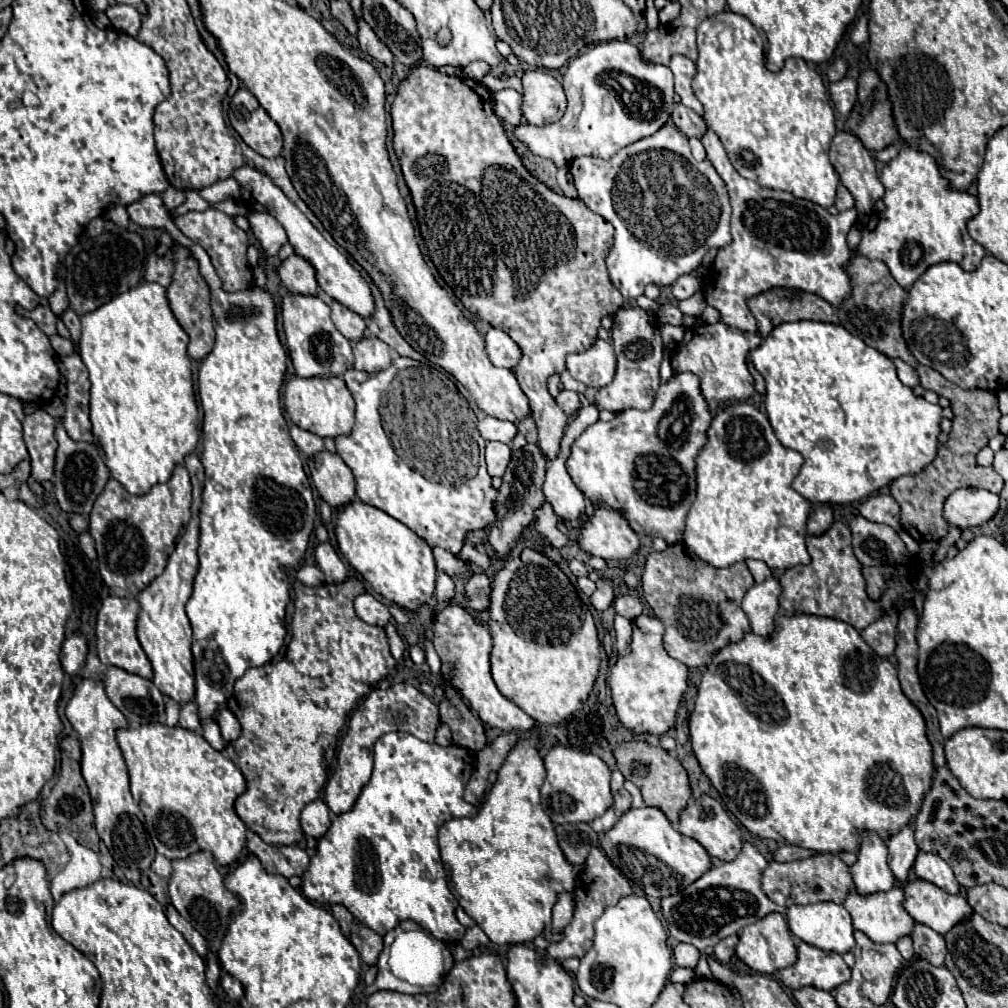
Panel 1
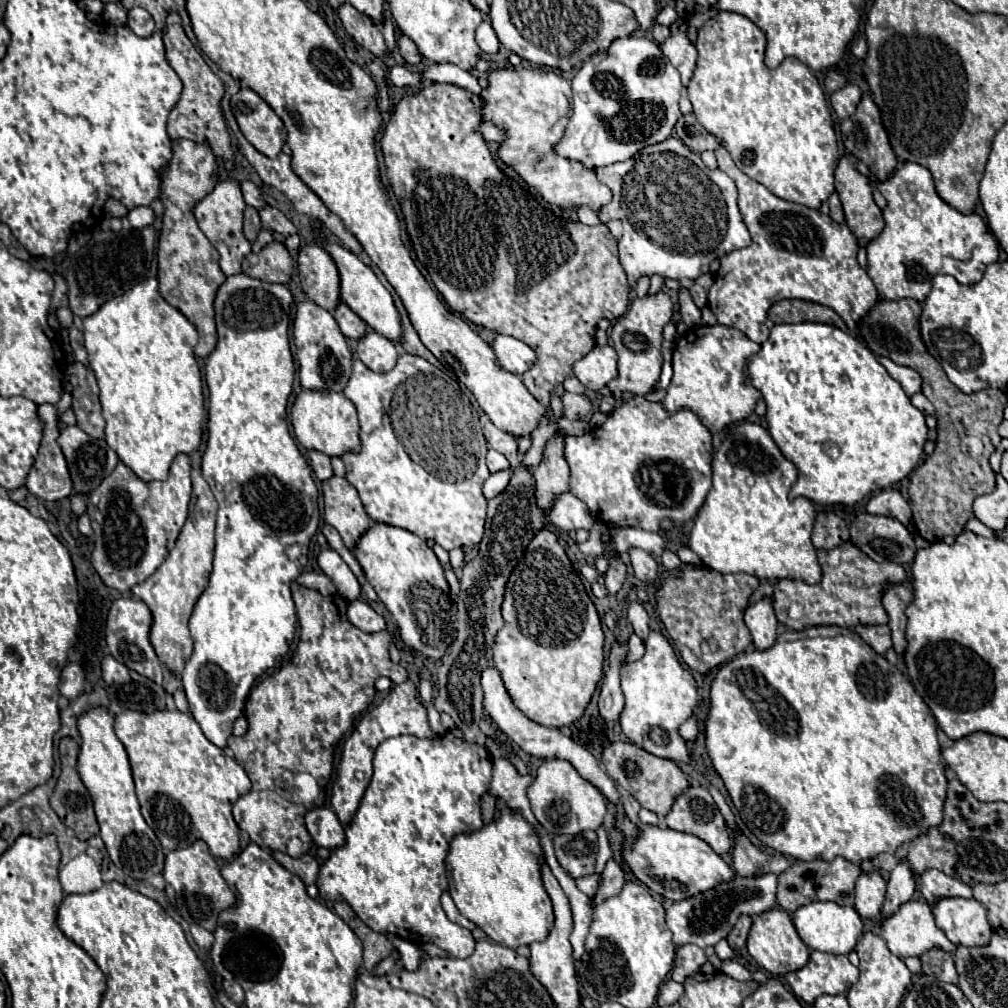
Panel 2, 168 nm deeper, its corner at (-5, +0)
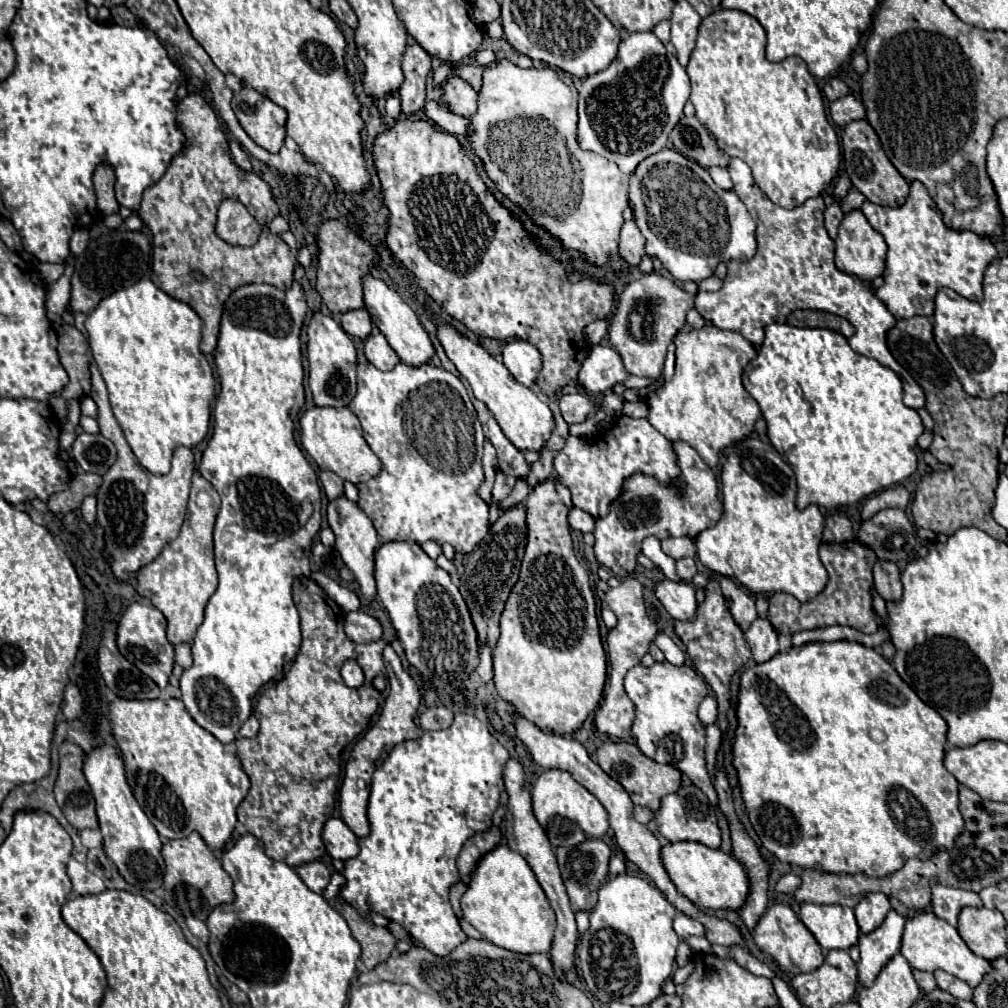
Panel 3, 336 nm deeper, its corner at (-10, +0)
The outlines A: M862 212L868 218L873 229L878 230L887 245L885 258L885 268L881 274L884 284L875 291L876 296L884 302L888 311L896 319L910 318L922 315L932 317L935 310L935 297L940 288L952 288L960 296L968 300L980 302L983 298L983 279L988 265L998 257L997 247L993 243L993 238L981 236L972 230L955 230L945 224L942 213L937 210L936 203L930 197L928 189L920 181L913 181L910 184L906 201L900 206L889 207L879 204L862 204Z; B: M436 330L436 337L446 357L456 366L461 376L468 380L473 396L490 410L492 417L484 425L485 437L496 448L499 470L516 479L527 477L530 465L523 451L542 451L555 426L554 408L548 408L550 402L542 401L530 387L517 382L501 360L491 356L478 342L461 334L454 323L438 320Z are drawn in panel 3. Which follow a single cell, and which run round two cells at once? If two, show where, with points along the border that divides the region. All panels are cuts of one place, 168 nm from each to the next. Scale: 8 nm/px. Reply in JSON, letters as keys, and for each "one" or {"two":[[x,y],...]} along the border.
{"A":"one","B":{"two":[[492,415],[501,431],[522,451]]}}

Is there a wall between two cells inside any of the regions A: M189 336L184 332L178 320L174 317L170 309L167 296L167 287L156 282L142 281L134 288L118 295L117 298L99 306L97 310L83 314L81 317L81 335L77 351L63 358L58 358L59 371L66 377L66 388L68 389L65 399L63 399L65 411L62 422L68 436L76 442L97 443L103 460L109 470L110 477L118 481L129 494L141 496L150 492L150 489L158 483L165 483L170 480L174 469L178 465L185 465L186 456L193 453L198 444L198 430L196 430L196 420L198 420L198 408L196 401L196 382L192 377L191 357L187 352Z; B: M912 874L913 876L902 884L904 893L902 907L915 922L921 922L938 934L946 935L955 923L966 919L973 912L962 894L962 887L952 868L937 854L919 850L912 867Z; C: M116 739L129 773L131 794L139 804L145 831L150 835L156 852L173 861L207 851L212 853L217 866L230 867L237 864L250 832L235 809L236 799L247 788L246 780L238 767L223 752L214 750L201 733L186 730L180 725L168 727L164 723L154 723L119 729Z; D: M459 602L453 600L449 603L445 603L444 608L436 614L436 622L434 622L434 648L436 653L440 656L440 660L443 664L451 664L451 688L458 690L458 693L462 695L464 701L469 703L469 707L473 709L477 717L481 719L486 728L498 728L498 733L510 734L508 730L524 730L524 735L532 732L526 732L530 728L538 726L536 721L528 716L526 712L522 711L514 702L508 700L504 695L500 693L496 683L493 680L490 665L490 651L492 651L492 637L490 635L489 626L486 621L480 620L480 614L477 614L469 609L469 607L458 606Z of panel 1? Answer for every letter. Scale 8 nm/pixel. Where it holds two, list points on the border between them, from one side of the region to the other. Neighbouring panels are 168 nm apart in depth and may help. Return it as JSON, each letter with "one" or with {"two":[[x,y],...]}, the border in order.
{"A":{"two":[[77,349],[79,357],[88,373],[90,385],[88,391],[88,418],[96,441]]},"B":{"two":[[913,876],[927,879],[949,893],[961,893]]},"C":"one","D":"one"}

